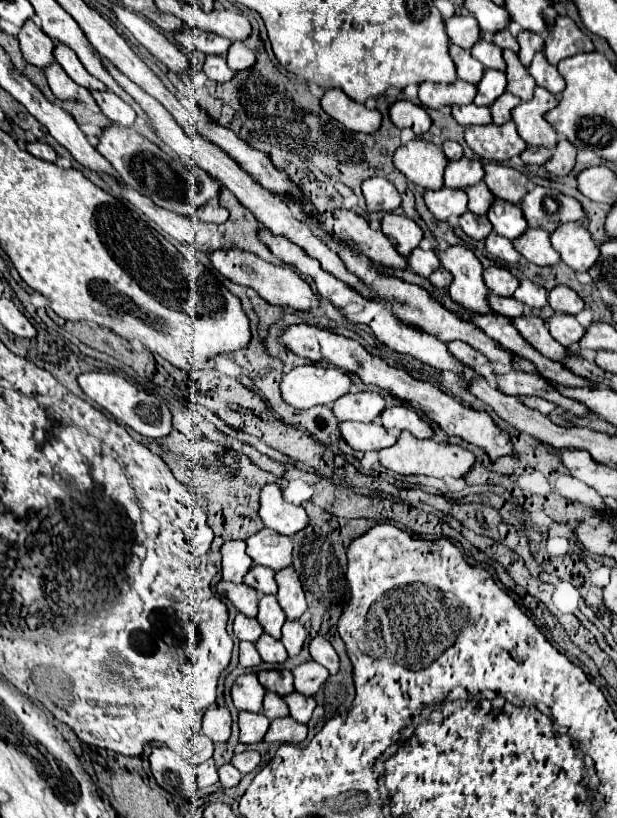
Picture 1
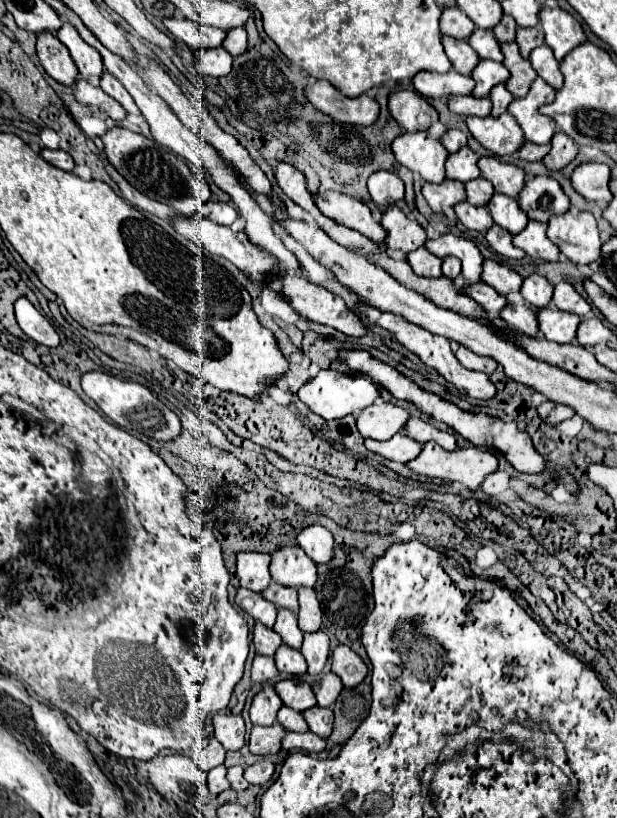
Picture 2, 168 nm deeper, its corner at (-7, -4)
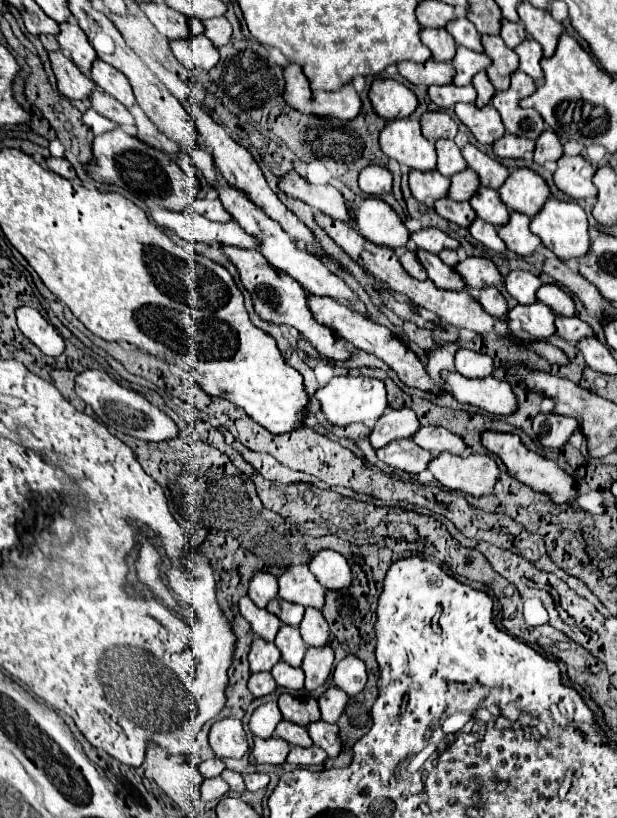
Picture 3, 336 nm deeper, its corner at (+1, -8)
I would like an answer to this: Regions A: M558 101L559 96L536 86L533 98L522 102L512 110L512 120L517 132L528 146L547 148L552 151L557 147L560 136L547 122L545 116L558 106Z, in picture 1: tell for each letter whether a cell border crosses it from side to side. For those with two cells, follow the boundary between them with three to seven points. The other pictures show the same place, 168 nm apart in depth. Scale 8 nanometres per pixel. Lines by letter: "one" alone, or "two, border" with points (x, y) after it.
A: one

